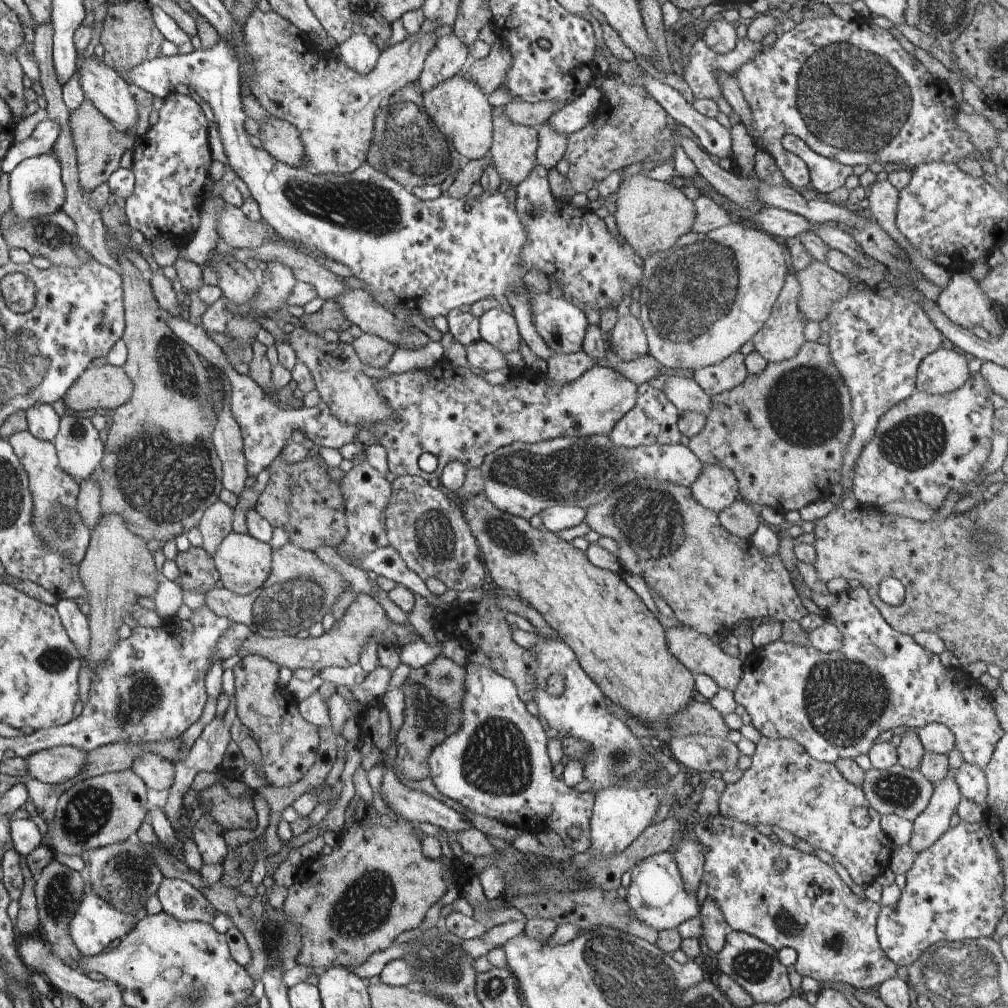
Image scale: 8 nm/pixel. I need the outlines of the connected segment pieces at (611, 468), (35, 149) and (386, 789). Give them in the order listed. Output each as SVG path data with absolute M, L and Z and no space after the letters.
M602 434L588 436L588 438L568 438L568 436L546 440L534 444L522 444L514 442L504 446L488 456L484 456L480 466L484 489L488 500L502 512L508 512L511 516L530 520L538 515L544 508L555 505L578 506L586 511L586 508L604 502L618 486L624 486L636 478L656 478L656 480L668 480L669 484L691 487L698 476L702 474L703 463L684 444L654 444L636 448L624 448L612 444L610 435Z
M47 119L38 124L30 138L12 146L12 156L4 160L1 172L10 173L18 166L18 162L50 152L58 138L60 138L60 124L56 120Z
M391 769L386 771L384 780L380 782L380 794L384 803L402 820L426 822L454 834L473 827L468 816L456 812L440 800L435 800L426 792L408 788Z

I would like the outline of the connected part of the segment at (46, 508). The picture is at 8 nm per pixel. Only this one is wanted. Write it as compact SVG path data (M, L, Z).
M26 431L16 432L6 439L12 449L16 448L16 456L24 460L24 468L28 468L30 490L34 497L34 528L36 534L54 548L56 552L64 552L75 564L80 565L91 547L92 528L86 526L82 514L78 512L78 496L80 482L72 480L72 476L64 472L59 463L58 453L52 441L39 440Z

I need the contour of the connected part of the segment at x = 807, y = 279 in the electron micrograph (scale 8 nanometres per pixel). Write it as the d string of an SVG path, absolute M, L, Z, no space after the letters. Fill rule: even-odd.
M816 261L810 266L796 271L796 280L800 284L798 308L807 322L818 322L824 325L830 306L844 298L852 287L852 277L832 270L826 263Z

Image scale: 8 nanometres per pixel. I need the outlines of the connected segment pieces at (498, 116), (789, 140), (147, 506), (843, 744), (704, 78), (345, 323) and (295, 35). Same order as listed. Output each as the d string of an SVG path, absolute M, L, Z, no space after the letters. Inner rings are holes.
M504 105L495 107L495 140L489 155L501 180L517 186L526 179L539 162L537 137L536 127L514 124L504 114Z
M786 134L782 138L782 146L806 164L810 183L820 193L830 194L837 188L845 186L848 176L853 175L852 167L814 153L808 144L800 141L796 136Z
M122 202L106 204L100 211L102 220L108 228L108 249L111 256L120 264L121 277L123 278L124 298L126 306L125 330L122 336L127 347L127 362L123 367L124 372L131 378L134 385L132 395L119 408L114 408L112 425L108 430L107 445L104 452L104 461L90 476L101 492L100 510L101 516L118 514L124 522L128 522L132 528L136 520L144 524L149 519L151 526L138 528L134 532L146 539L149 549L162 550L165 542L174 540L180 534L187 534L192 528L199 527L204 512L219 501L220 492L223 489L222 461L212 444L212 430L216 424L214 408L210 404L210 380L208 370L204 374L204 366L198 358L198 354L183 342L170 330L166 320L162 320L162 310L158 308L158 302L152 294L150 282L142 276L139 268L133 265L124 254L111 252L111 246L116 243L122 245L124 250L133 250L126 232L127 216L122 210ZM172 428L182 428L184 432L178 432L178 436L186 438L172 438Z
M863 587L846 588L837 596L838 602L826 613L836 621L842 634L840 650L824 653L812 646L780 640L754 649L743 662L743 676L733 696L746 709L752 726L770 740L794 740L818 762L834 763L840 758L869 755L881 732L900 726L917 730L930 723L940 723L952 732L954 748L962 753L964 762L984 770L998 740L1005 734L994 714L991 693L961 668L945 668L939 656L915 643L912 635L893 630Z
M745 37L738 40L731 52L720 55L708 48L708 44L700 38L692 44L688 66L680 72L694 93L695 100L708 98L716 101L722 95L718 84L720 74L733 76L736 68L740 68L749 59L756 58L763 49L760 42L752 42Z
M334 299L326 300L318 312L304 313L299 319L304 324L305 330L317 335L323 334L328 329L340 334L343 331L348 331L352 326Z
M259 9L254 10L244 26L243 37L246 56L250 56L254 68L252 78L246 84L248 90L270 115L287 121L300 132L300 142L304 144L302 167L312 174L350 174L367 162L368 152L371 151L375 138L375 121L380 108L392 95L419 80L423 74L423 65L439 40L434 32L423 34L419 31L407 35L403 42L382 51L374 69L364 75L348 64L338 62L336 58L334 62L328 62L326 58L320 60L314 52L308 50L298 26L273 11L264 13Z

